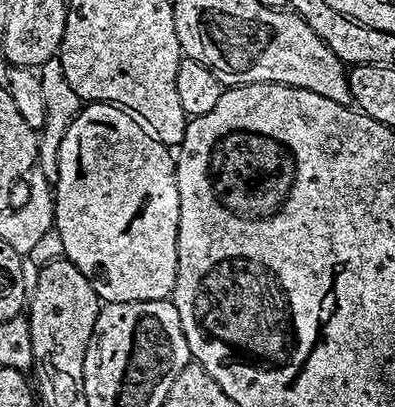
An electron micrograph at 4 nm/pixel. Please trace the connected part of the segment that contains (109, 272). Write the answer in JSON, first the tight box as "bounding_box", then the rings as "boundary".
{"bounding_box":[53,102,179,302],"boundary":[[[89,102],[79,111],[78,116],[69,124],[61,140],[59,161],[53,174],[53,193],[55,196],[54,233],[59,233],[59,242],[63,245],[62,257],[72,262],[89,280],[93,292],[103,302],[144,302],[145,300],[170,299],[175,289],[177,264],[179,263],[179,193],[175,179],[175,158],[168,147],[159,143],[152,134],[141,128],[132,115],[117,106],[104,102]]]}

